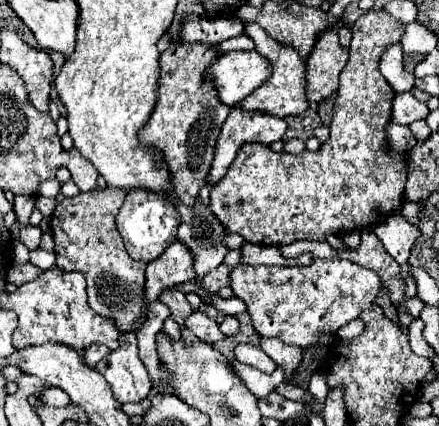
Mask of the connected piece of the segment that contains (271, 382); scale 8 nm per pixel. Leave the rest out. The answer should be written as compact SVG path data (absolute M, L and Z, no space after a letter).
M230 360L230 368L236 372L236 376L240 376L244 380L244 384L256 394L256 398L266 396L278 384L284 382L284 368L282 366L278 366L272 374L262 374L262 372L250 368L250 366L244 366L236 360Z

